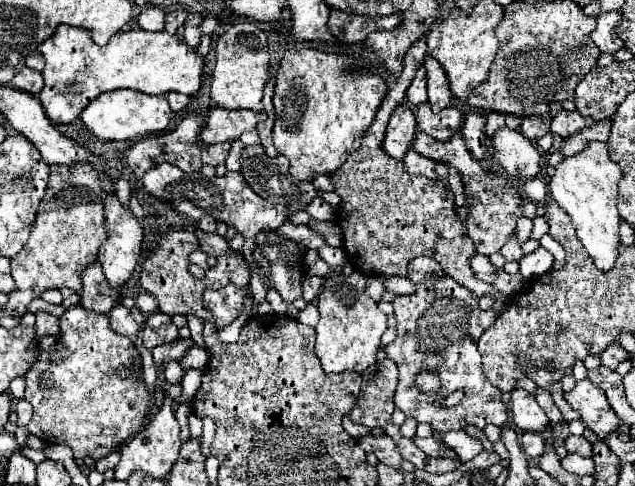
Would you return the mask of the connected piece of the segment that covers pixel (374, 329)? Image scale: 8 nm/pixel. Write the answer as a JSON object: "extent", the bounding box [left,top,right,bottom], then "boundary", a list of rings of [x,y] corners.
{"extent":[315,272,387,374],"boundary":[[[353,272],[349,276],[337,274],[325,280],[321,294],[317,296],[317,310],[321,314],[319,324],[315,326],[317,342],[315,354],[321,362],[325,374],[355,370],[363,372],[375,362],[375,352],[381,346],[381,336],[387,330],[387,316],[379,310],[377,302],[367,294],[367,276]]]}

